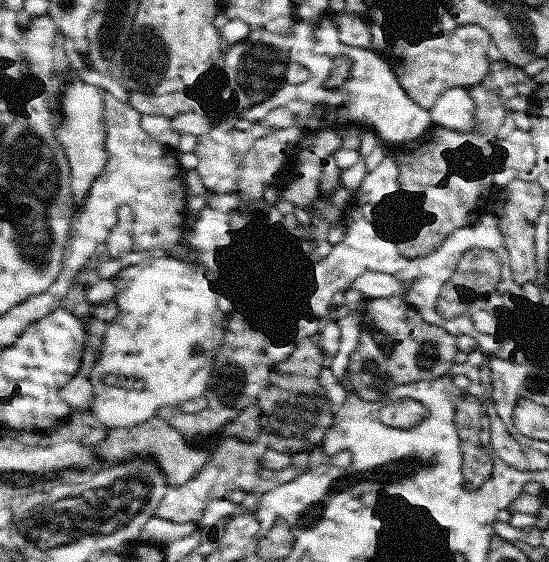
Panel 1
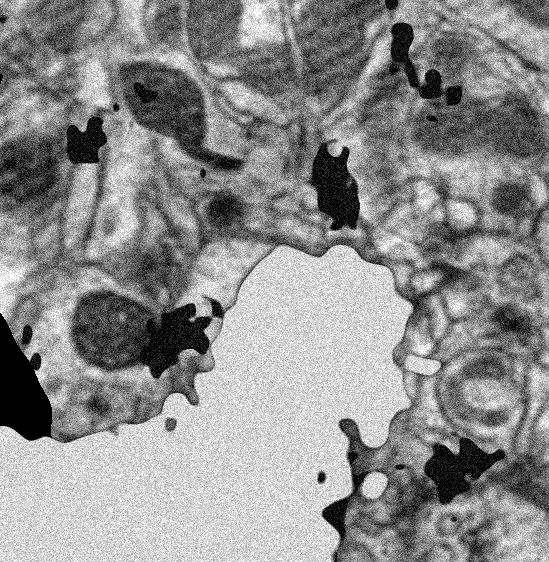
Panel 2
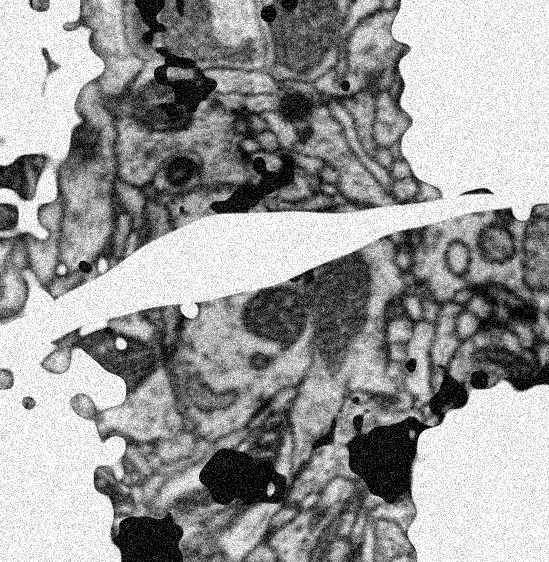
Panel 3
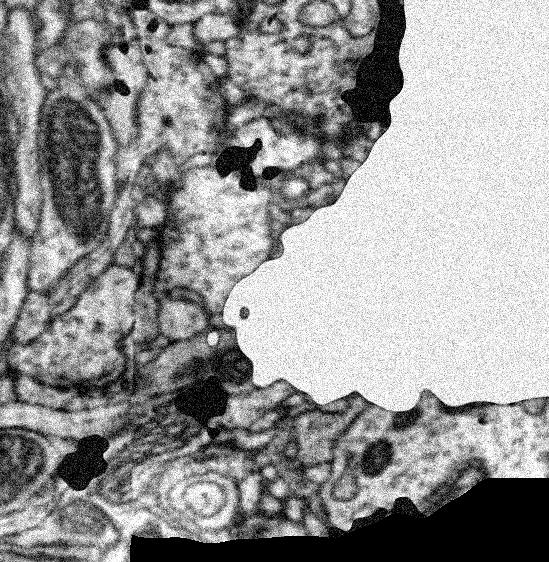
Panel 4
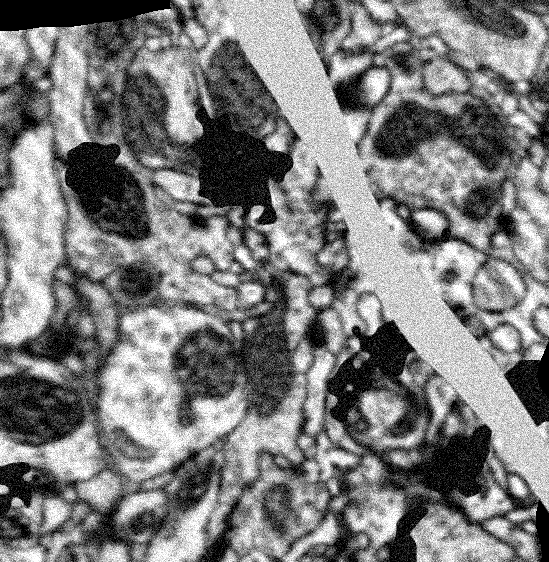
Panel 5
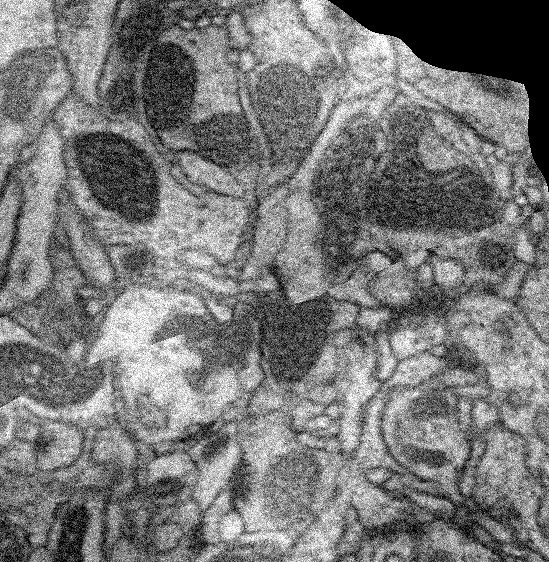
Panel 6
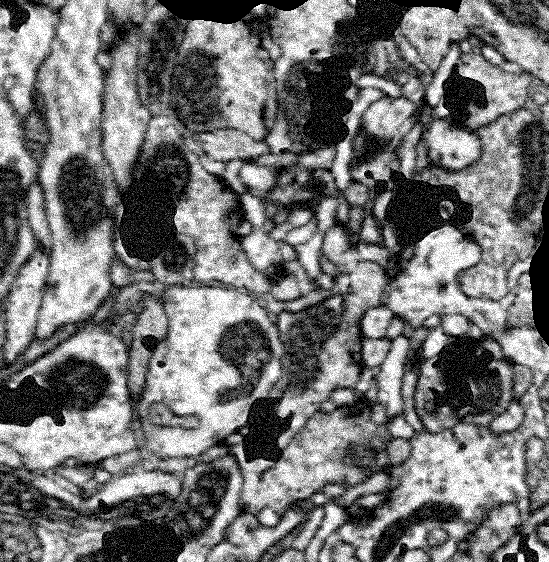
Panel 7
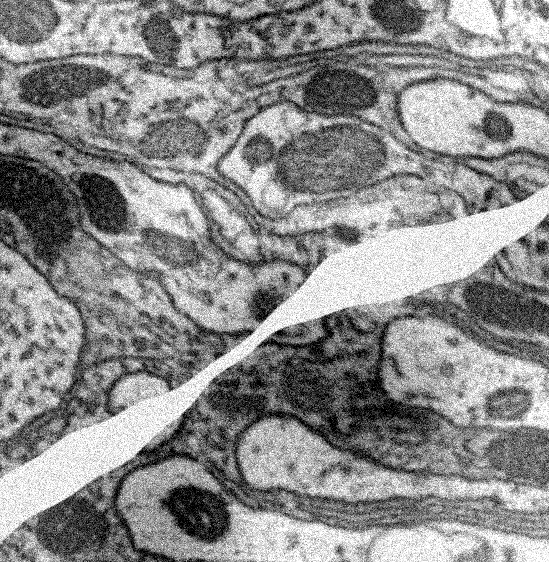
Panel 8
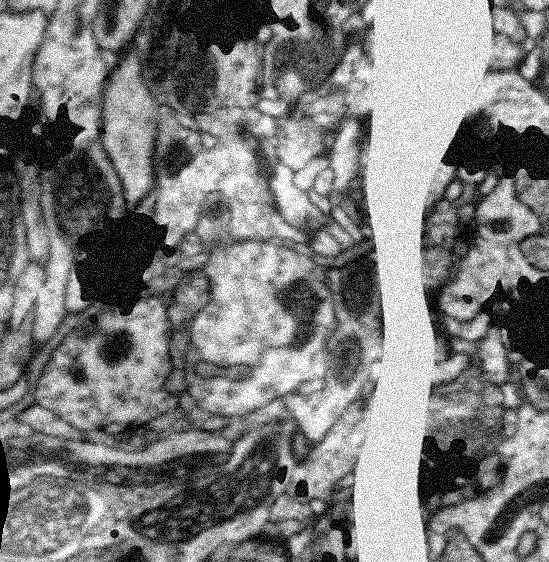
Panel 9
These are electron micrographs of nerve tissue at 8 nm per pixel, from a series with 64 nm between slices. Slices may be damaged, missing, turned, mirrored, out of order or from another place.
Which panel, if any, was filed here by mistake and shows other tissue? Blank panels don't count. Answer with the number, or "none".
8

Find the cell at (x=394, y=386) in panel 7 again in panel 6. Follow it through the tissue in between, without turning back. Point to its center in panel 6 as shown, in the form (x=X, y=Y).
(x=357, y=356)

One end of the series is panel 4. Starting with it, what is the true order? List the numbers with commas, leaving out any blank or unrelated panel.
4, 1, 9, 7, 3, 5, 2, 6

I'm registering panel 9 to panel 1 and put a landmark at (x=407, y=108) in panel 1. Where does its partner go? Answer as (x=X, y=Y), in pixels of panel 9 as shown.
(x=543, y=118)

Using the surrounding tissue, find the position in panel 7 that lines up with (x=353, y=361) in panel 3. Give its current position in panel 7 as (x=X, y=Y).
(x=326, y=368)

